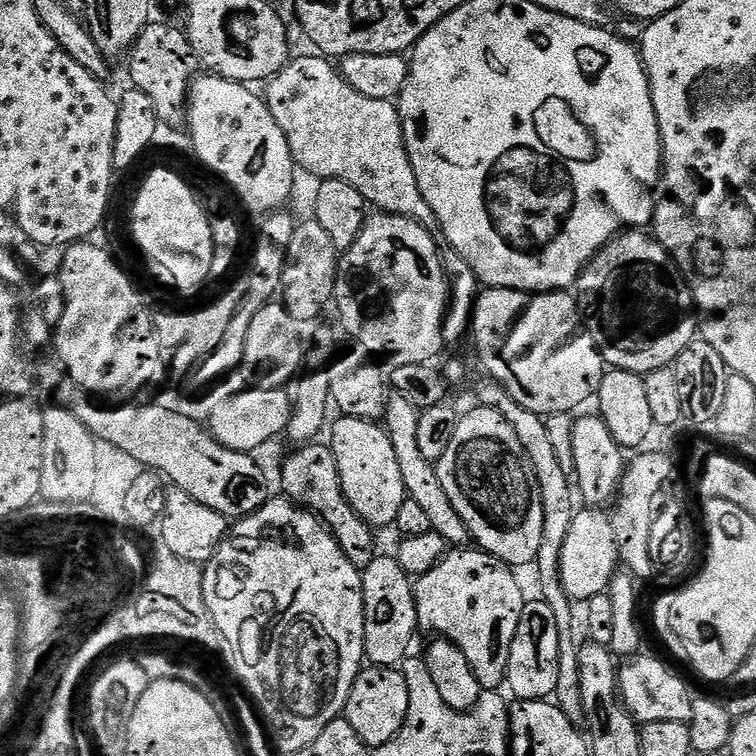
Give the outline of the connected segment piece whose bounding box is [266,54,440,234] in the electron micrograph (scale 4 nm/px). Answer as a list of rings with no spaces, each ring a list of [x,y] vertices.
[[[320,54],[311,55],[289,59],[284,69],[266,84],[268,109],[270,114],[274,114],[274,122],[282,126],[282,134],[286,134],[292,161],[310,170],[320,180],[350,182],[350,186],[362,194],[364,201],[381,213],[410,218],[427,232],[439,233],[440,224],[436,221],[434,210],[430,210],[426,198],[422,198],[422,190],[418,190],[418,178],[404,145],[399,107],[391,100],[366,98],[366,94],[358,94],[358,90],[347,84],[337,69],[336,72],[332,69],[331,59]]]

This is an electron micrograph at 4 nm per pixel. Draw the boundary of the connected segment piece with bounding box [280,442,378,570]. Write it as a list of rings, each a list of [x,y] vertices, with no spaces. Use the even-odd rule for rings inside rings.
[[[311,442],[297,447],[284,460],[280,468],[280,488],[285,497],[307,512],[312,512],[332,531],[332,536],[342,546],[342,554],[350,558],[350,562],[358,569],[370,566],[378,554],[376,548],[377,533],[350,506],[346,494],[342,490],[342,482],[338,474],[338,466],[334,462],[331,447]]]

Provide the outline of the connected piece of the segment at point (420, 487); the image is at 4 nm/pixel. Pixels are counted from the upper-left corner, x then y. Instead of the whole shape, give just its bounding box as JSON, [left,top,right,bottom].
[382,394,470,546]

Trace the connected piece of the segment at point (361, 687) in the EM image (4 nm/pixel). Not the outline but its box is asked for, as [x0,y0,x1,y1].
[342,666,410,750]

